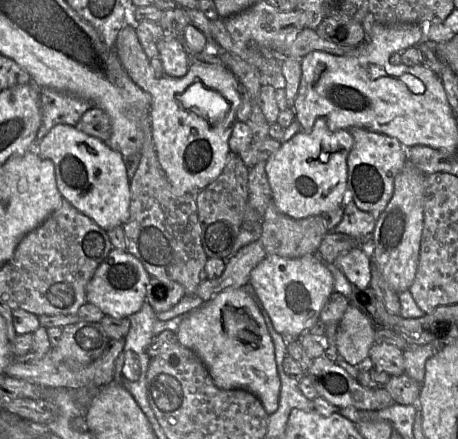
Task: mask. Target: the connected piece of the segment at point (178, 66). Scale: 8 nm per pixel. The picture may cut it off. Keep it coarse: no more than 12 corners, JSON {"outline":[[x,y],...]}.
{"outline":[[165,34],[157,47],[165,76],[183,77],[189,55],[181,37]]}

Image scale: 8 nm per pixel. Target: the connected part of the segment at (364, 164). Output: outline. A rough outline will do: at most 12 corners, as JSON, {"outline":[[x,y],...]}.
{"outline":[[361,127],[350,133],[347,192],[382,213],[407,163],[398,139]]}

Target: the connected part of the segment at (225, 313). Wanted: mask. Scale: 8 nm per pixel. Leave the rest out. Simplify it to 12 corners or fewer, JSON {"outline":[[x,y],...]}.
{"outline":[[242,287],[186,317],[178,343],[216,387],[244,389],[268,415],[274,344]]}

